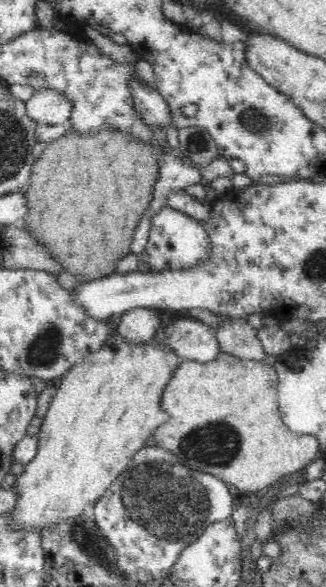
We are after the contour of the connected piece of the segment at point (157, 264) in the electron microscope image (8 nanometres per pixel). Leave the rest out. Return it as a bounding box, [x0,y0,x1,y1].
[139,206,210,271]

